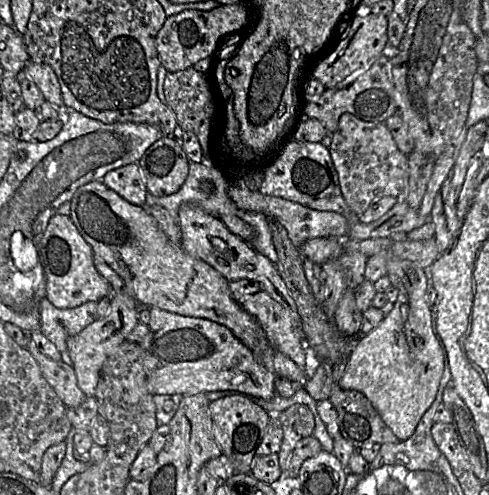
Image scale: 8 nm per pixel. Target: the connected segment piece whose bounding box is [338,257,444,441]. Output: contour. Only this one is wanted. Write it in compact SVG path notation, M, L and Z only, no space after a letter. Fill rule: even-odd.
M389 257L386 276L392 286L399 290L394 308L377 328L362 337L352 352L338 385L345 390L364 394L399 441L404 441L413 435L422 416L437 397L444 373L444 353L434 334L432 311L427 303L427 288L431 285L428 270L413 261Z

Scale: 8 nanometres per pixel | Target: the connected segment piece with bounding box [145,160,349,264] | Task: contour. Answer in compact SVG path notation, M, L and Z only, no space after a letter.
M211 161L190 162L188 176L178 192L163 197L148 192L145 206L164 207L174 217L177 217L177 212L184 203L196 204L219 219L221 216L236 215L255 230L254 240L248 243L274 264L278 262L278 254L272 240L268 217L275 217L285 227L289 238L297 248L314 238L348 238L349 223L342 214L314 210L281 197L264 195L259 190L251 191L246 187L237 187L234 185L237 182L230 170L219 167Z

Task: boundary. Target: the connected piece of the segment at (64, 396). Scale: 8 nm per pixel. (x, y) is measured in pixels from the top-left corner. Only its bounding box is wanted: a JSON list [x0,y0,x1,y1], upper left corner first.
[25,331,87,407]

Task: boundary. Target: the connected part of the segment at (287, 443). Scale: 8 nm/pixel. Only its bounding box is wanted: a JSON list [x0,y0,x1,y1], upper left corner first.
[277,404,315,473]

